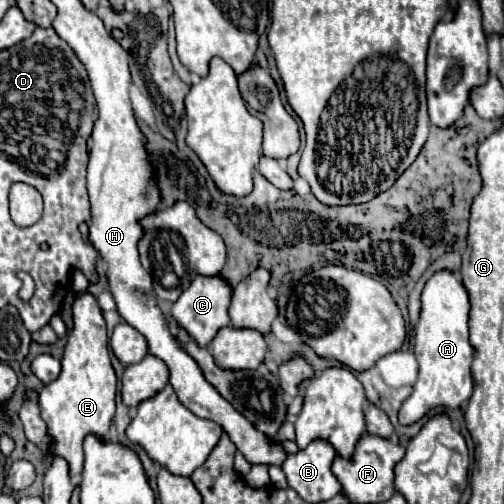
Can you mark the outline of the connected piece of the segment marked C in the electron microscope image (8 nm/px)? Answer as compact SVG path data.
M195 278L191 282L191 286L179 296L179 300L173 304L173 318L175 322L187 330L187 334L193 338L193 342L197 342L199 346L207 346L215 334L229 326L229 302L231 302L231 286L227 282L221 282L221 278Z

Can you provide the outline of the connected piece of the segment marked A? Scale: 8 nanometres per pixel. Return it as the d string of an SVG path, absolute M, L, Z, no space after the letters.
M437 272L423 290L421 316L415 326L415 356L419 362L419 378L413 386L411 396L399 410L399 422L403 426L421 420L433 408L461 408L463 402L473 394L471 360L473 346L469 344L469 296L461 278L453 272Z

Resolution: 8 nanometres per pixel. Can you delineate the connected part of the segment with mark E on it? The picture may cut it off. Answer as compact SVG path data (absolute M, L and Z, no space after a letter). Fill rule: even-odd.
M89 292L77 296L73 304L73 324L75 326L67 338L61 360L61 374L39 394L41 416L51 438L51 446L49 452L43 454L43 462L51 464L53 458L65 458L69 464L69 476L75 476L83 470L83 440L87 434L95 434L97 438L107 440L109 426L115 416L117 394L117 378L107 350L105 320L97 300Z

